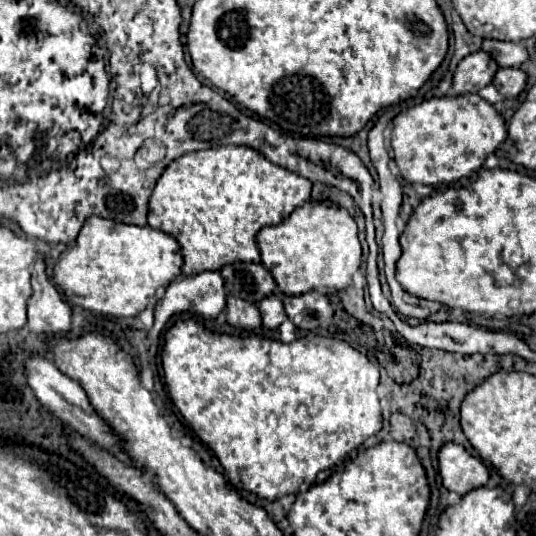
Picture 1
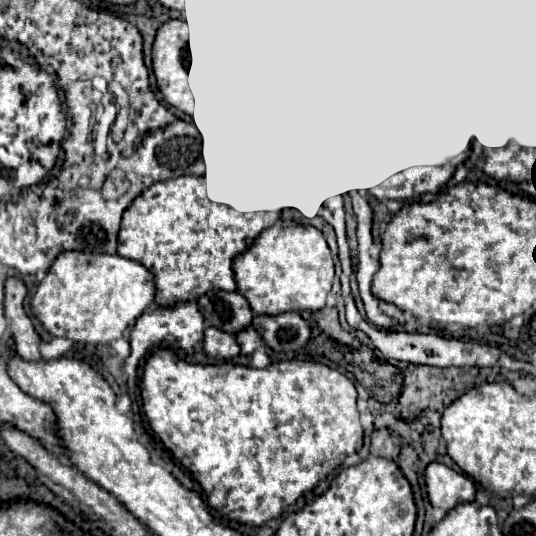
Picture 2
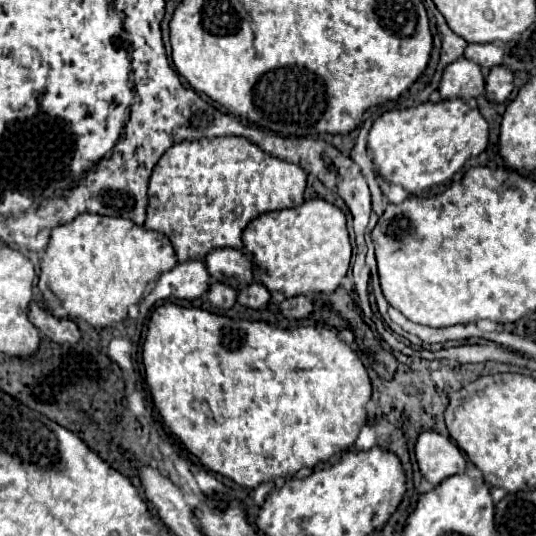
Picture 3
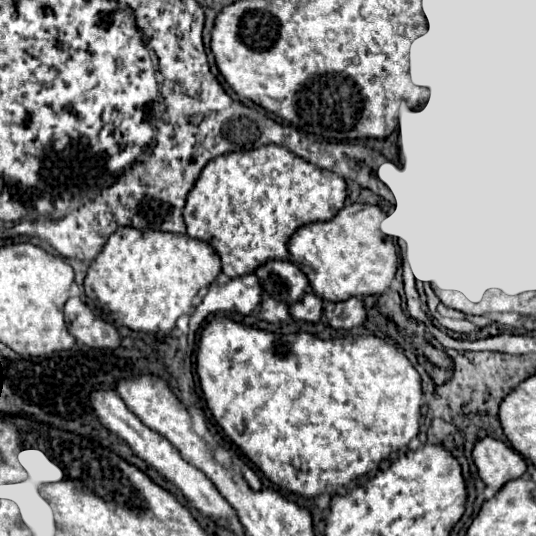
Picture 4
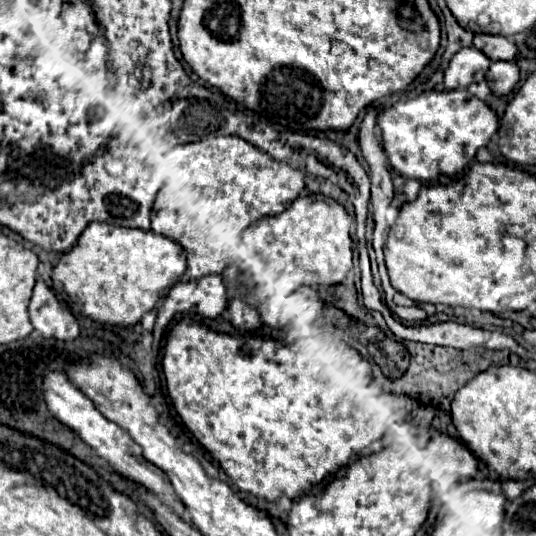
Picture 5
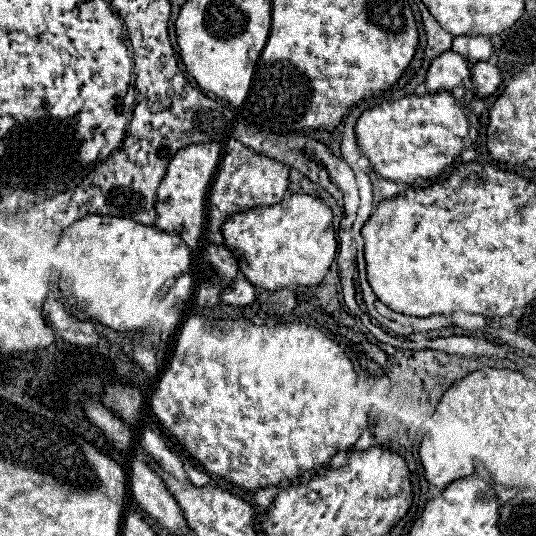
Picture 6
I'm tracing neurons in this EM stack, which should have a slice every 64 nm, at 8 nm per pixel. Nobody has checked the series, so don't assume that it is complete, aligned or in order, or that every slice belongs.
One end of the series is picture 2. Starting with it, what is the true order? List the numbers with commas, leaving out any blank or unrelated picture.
2, 1, 5, 4, 6, 3

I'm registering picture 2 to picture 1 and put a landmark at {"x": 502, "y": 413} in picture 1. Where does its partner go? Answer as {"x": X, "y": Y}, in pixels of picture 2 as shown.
{"x": 479, "y": 426}

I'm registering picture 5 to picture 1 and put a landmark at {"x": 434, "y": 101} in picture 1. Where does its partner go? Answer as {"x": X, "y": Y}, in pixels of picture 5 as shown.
{"x": 429, "y": 95}

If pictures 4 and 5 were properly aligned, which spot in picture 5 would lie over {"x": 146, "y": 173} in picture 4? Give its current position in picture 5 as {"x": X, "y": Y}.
{"x": 113, "y": 168}

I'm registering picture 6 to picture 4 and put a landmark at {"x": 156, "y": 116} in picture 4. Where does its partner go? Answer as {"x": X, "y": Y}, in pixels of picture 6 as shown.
{"x": 126, "y": 106}

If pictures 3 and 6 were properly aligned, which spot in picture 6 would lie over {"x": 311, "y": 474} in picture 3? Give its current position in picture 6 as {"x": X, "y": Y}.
{"x": 310, "y": 475}

